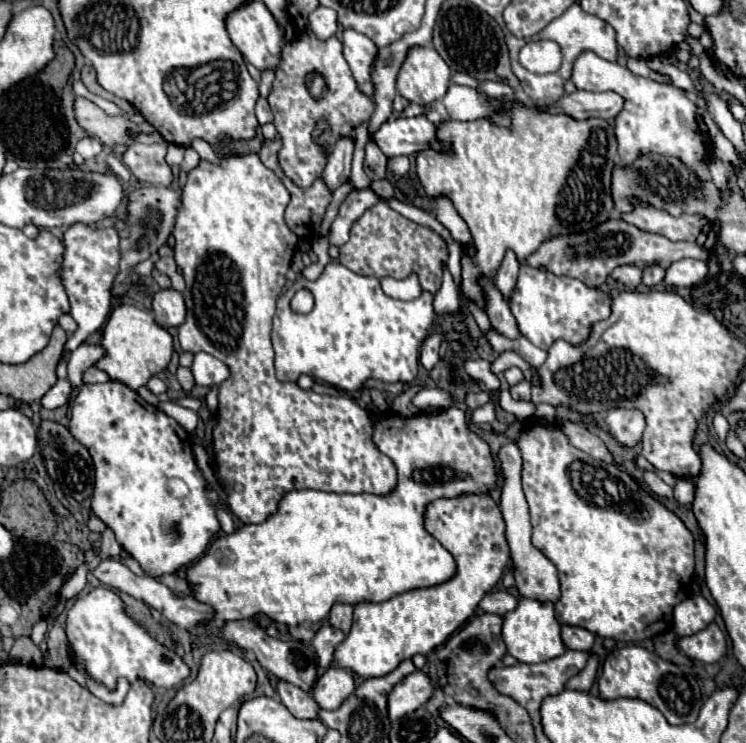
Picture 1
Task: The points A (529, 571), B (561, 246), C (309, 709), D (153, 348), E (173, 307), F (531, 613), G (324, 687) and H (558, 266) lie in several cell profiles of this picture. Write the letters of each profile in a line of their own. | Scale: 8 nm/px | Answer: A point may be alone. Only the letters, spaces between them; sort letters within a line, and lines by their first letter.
A
B H
C
D
E
F
G

